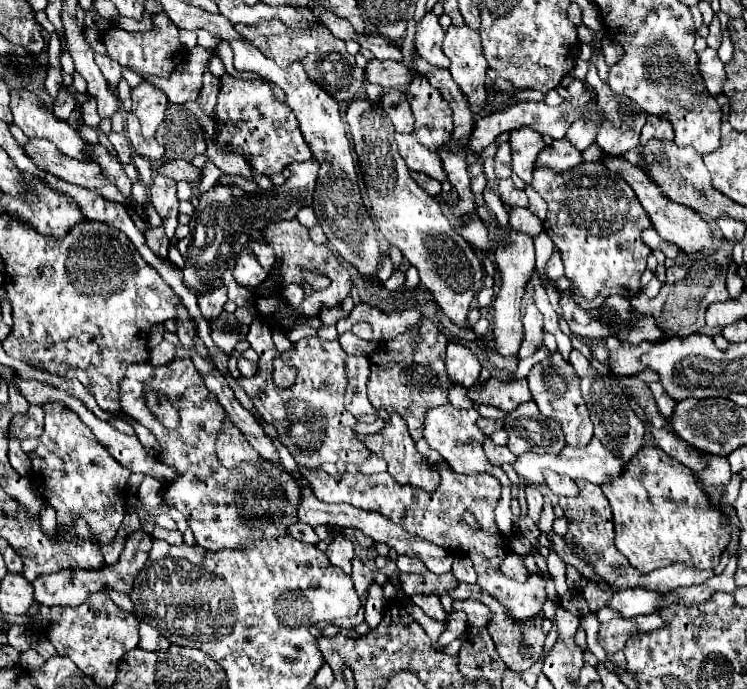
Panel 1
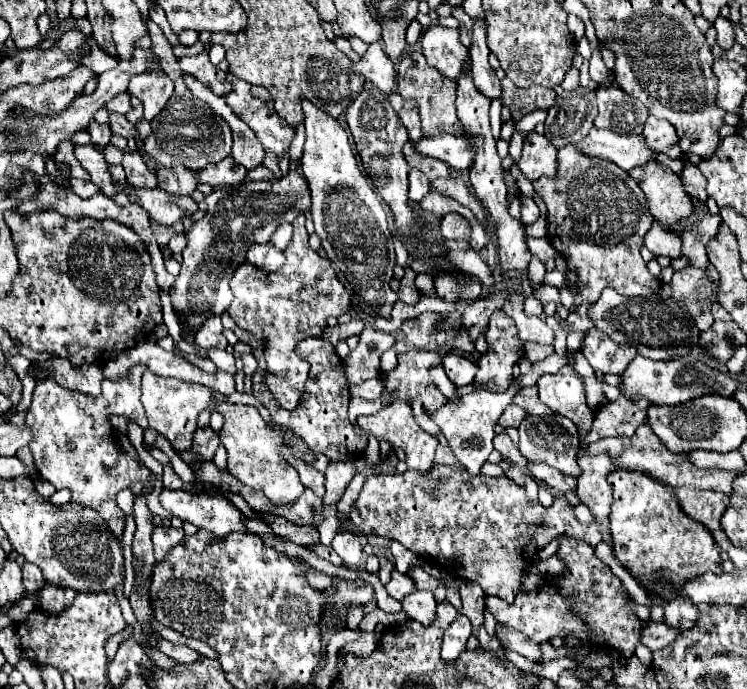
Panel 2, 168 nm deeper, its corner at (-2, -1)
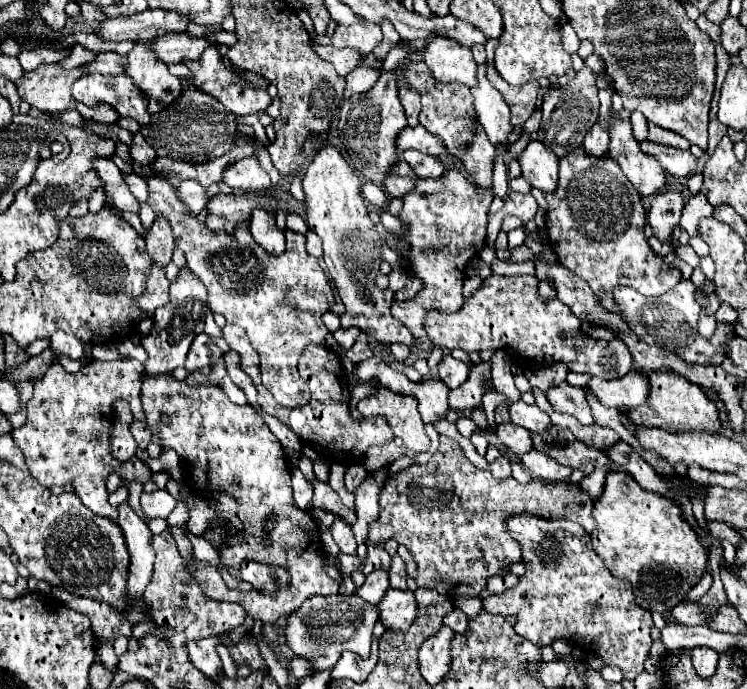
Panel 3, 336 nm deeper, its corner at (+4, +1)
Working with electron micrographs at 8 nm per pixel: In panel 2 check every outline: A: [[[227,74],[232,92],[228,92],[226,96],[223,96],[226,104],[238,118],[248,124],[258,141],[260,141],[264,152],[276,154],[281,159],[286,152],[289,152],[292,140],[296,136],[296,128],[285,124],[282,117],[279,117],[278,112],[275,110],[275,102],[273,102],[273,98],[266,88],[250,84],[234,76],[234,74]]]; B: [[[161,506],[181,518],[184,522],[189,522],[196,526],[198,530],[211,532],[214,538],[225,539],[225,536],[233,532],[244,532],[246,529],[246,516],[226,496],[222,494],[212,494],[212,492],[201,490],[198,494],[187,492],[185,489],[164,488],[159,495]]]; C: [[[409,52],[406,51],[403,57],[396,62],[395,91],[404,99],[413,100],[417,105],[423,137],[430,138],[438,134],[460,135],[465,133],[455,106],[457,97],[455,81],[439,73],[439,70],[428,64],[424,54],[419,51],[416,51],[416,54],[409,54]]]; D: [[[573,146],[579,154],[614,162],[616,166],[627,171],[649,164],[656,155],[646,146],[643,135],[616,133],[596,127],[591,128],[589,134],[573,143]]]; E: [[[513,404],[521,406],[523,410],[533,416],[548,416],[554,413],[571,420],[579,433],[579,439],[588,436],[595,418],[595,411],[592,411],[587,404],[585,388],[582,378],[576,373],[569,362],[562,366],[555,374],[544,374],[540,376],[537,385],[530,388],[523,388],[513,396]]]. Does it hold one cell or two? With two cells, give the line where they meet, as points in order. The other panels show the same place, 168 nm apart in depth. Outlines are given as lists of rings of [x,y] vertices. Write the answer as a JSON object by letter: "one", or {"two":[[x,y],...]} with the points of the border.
{"A":"one","B":"one","C":"one","D":"one","E":{"two":[[537,385],[539,399],[554,412]]}}

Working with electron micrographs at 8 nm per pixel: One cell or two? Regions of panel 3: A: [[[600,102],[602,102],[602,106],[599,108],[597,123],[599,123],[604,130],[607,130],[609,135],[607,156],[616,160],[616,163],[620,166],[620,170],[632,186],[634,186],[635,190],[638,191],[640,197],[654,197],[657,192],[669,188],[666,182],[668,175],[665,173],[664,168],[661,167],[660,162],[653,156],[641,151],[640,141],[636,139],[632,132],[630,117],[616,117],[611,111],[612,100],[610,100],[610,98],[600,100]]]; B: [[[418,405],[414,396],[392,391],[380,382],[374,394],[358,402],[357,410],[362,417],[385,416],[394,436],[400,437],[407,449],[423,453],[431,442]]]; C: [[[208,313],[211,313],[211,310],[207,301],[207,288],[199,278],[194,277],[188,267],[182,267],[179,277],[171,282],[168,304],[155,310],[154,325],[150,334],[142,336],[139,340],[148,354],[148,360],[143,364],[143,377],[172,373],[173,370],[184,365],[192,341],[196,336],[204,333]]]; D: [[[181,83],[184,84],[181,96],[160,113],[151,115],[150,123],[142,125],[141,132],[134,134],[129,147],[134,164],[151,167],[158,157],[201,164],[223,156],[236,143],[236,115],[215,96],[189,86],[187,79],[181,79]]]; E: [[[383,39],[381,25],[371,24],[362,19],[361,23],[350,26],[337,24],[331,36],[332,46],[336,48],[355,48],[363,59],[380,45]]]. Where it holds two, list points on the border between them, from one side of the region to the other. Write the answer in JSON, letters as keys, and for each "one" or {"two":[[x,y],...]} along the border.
{"A":"one","B":"one","C":"one","D":{"two":[[141,132],[143,138],[159,156]]},"E":"one"}

